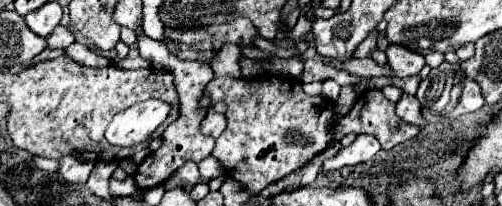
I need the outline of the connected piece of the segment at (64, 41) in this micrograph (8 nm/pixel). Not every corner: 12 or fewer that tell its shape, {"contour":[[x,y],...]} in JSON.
{"contour":[[56,26],[48,36],[48,48],[68,48],[76,42],[74,32]]}

